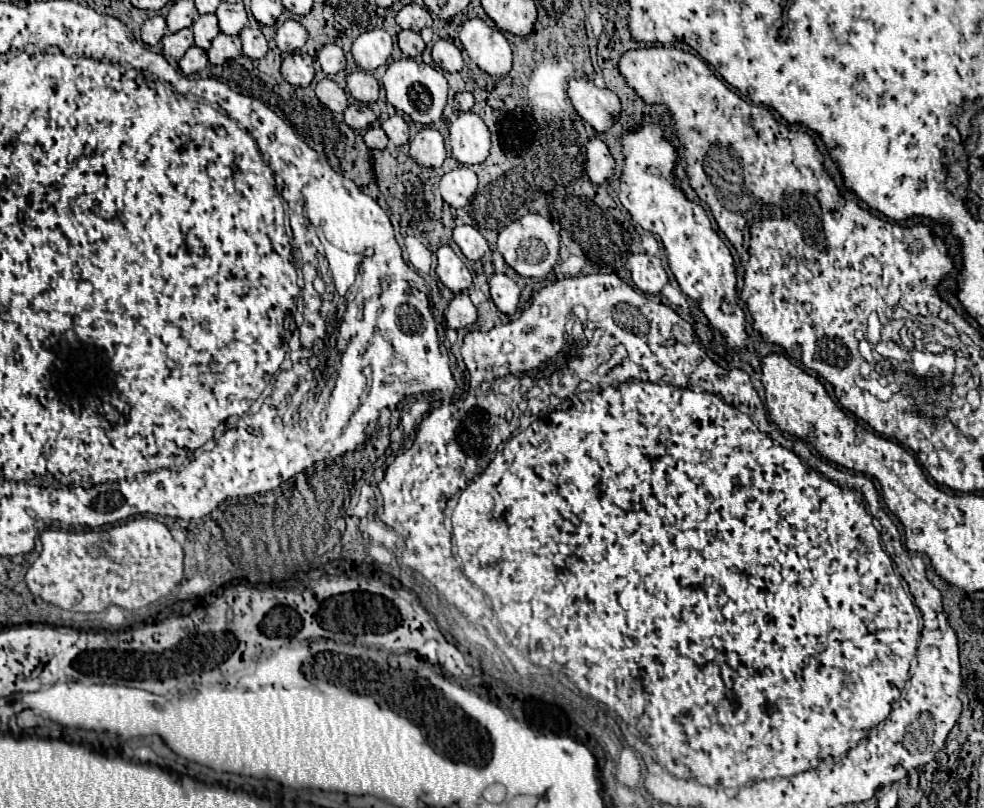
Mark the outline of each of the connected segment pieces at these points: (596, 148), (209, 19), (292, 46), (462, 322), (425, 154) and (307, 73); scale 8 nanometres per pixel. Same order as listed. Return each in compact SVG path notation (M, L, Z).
M596 137L592 141L588 141L586 145L586 153L588 153L588 177L594 185L604 185L616 169L616 161L610 155L608 147Z
M208 13L208 15L200 15L200 17L194 21L192 31L194 31L194 45L206 51L206 49L210 47L212 39L220 33L216 15L212 15L212 13Z
M286 19L280 27L278 27L278 33L274 37L276 41L276 47L284 53L292 53L292 51L298 51L304 43L306 43L306 29L294 21L294 19Z
M458 293L446 307L446 325L458 331L462 327L470 327L474 321L476 321L476 307L472 305L466 293Z
M424 127L422 131L418 131L410 143L410 157L414 157L414 161L418 161L418 165L422 167L440 167L446 159L442 135L432 127Z
M292 53L282 61L282 75L294 87L308 87L314 79L314 59L310 55Z

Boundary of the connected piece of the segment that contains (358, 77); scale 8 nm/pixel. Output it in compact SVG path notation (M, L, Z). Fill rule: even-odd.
M354 71L348 75L348 93L360 103L374 103L378 101L380 85L378 81L366 71Z

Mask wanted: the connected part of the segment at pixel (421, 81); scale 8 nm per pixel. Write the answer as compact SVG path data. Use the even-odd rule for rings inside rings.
M400 59L388 67L382 85L386 91L386 101L394 105L398 111L402 111L404 115L408 115L414 123L432 125L440 121L442 111L446 107L446 91L448 91L448 83L442 71L426 63L416 63L414 59Z

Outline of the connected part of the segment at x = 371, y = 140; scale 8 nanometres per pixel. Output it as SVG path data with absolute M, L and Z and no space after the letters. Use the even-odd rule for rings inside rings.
M370 127L364 133L364 143L370 149L386 149L388 147L388 137L386 137L386 133L380 127Z

